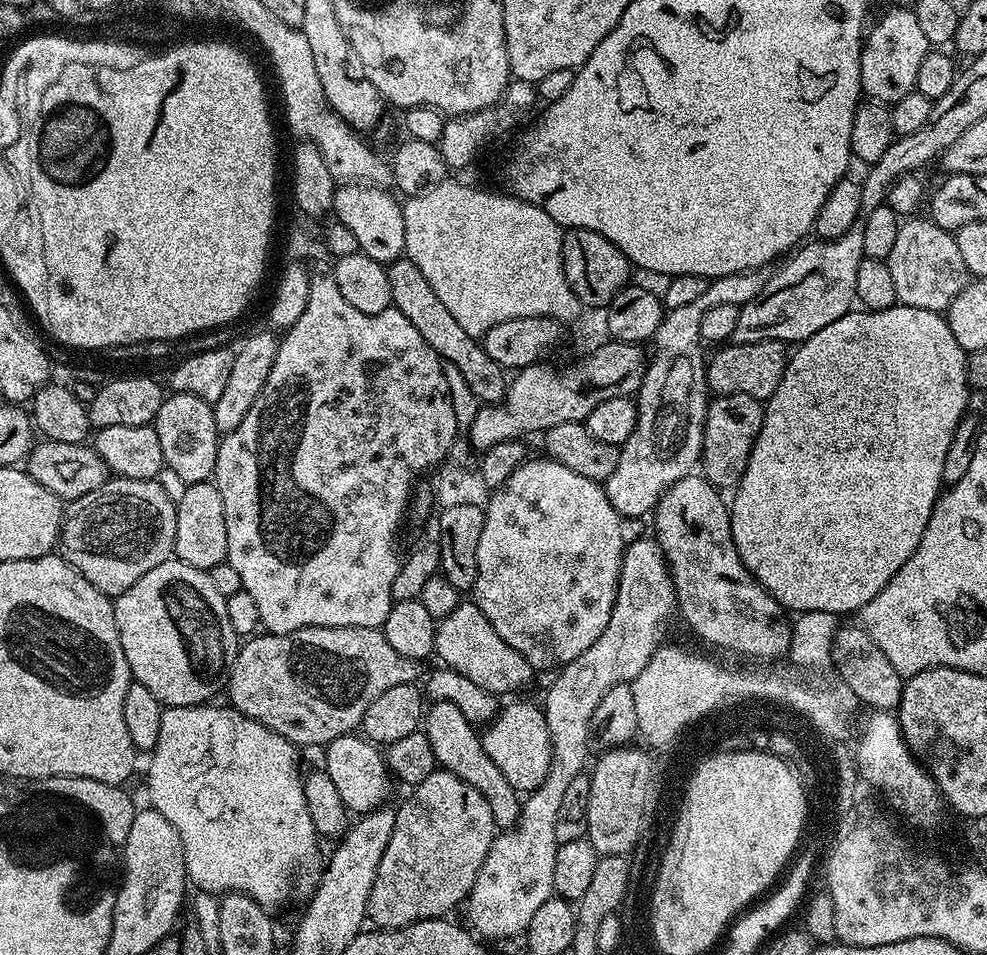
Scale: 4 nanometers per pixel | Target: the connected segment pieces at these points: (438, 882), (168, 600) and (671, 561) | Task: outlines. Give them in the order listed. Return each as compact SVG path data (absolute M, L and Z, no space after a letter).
M435 770L409 792L412 793L408 801L395 809L394 834L390 834L386 854L382 854L382 862L378 862L378 874L368 899L367 919L371 923L373 920L376 923L373 925L380 930L405 928L423 920L439 920L447 917L451 908L459 904L461 907L467 901L474 878L478 876L478 870L482 870L482 862L488 857L492 841L498 835L486 798L452 772Z
M175 558L162 562L162 566L154 566L154 570L142 574L130 590L115 597L114 618L133 681L146 686L146 690L150 690L161 704L169 708L208 704L215 701L212 699L219 692L221 695L236 661L238 635L230 624L226 597L214 590L205 569Z
M693 474L682 478L678 482L674 482L674 486L670 486L664 491L660 501L656 503L654 509L654 517L656 516L656 533L654 539L659 544L661 550L664 551L664 561L668 564L668 572L672 576L672 585L676 591L676 606L678 616L688 623L689 628L696 634L700 640L705 640L712 648L717 648L720 652L729 652L732 656L745 656L748 660L776 660L779 656L787 657L791 646L792 625L786 615L785 609L781 608L779 602L769 594L766 589L760 585L750 574L750 570L742 562L742 558L738 554L738 546L734 546L734 534L732 533L732 514L726 500L723 500L721 493L710 481L705 480L703 475Z

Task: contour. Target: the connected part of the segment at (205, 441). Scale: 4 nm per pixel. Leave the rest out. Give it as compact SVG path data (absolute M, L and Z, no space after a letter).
M172 392L165 395L156 415L154 427L162 445L165 467L170 472L172 470L183 481L182 483L201 484L215 475L222 433L216 429L212 405L202 398L194 398L194 394Z

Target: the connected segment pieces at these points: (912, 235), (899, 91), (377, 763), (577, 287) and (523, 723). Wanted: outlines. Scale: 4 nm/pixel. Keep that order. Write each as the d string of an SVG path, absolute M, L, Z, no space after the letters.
M908 218L899 225L897 238L891 247L887 258L890 266L890 275L894 282L896 299L906 306L914 306L918 310L930 310L941 314L947 313L950 302L958 298L961 290L970 282L970 273L962 254L958 250L958 242L955 235L945 228L939 228L931 218Z
M892 8L880 16L876 25L867 29L860 49L860 86L865 97L889 106L906 98L916 87L918 66L930 50L925 34L913 9Z
M349 734L334 738L323 749L324 764L323 771L327 772L330 782L334 782L338 795L342 802L352 814L363 814L373 812L376 808L385 807L388 791L392 784L390 771L385 763L385 753L371 740L360 734Z
M567 229L564 232L562 258L569 293L581 305L589 304L592 308L603 309L629 283L630 265L626 254L622 254L622 250L618 250L618 246L614 246L614 242L602 238L602 234L598 234L594 230Z
M512 704L509 708L501 707L495 719L483 729L482 739L486 754L490 754L494 766L498 766L498 770L502 770L506 782L510 782L510 786L514 786L517 793L527 794L533 792L538 786L542 786L542 782L552 765L550 730L546 726L543 707L536 705L535 708L532 704Z

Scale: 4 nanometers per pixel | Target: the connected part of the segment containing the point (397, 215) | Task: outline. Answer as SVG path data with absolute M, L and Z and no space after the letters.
M344 182L339 185L338 191L332 199L332 212L338 217L342 226L353 232L354 238L358 238L358 246L367 256L372 256L379 264L385 266L393 260L403 257L404 251L404 209L398 206L398 200L392 197L393 193L388 190L374 190L373 185L367 183Z

